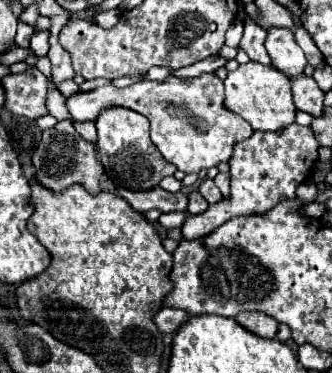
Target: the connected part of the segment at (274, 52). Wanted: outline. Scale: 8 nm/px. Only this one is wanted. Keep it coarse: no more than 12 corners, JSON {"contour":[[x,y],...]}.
{"contour":[[286,27],[268,29],[272,65],[288,77],[302,75],[306,57]]}

